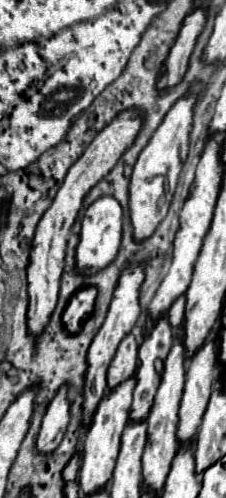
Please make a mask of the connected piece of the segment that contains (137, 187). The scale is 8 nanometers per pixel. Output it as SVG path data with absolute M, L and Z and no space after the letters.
M188 92L186 96L182 96L164 116L162 124L156 128L154 136L138 156L134 174L130 178L130 218L132 218L132 226L138 242L152 236L152 232L156 230L156 226L162 222L162 218L170 208L182 164L188 156L192 116L194 116L192 108L196 102L198 102L198 94L194 92Z

